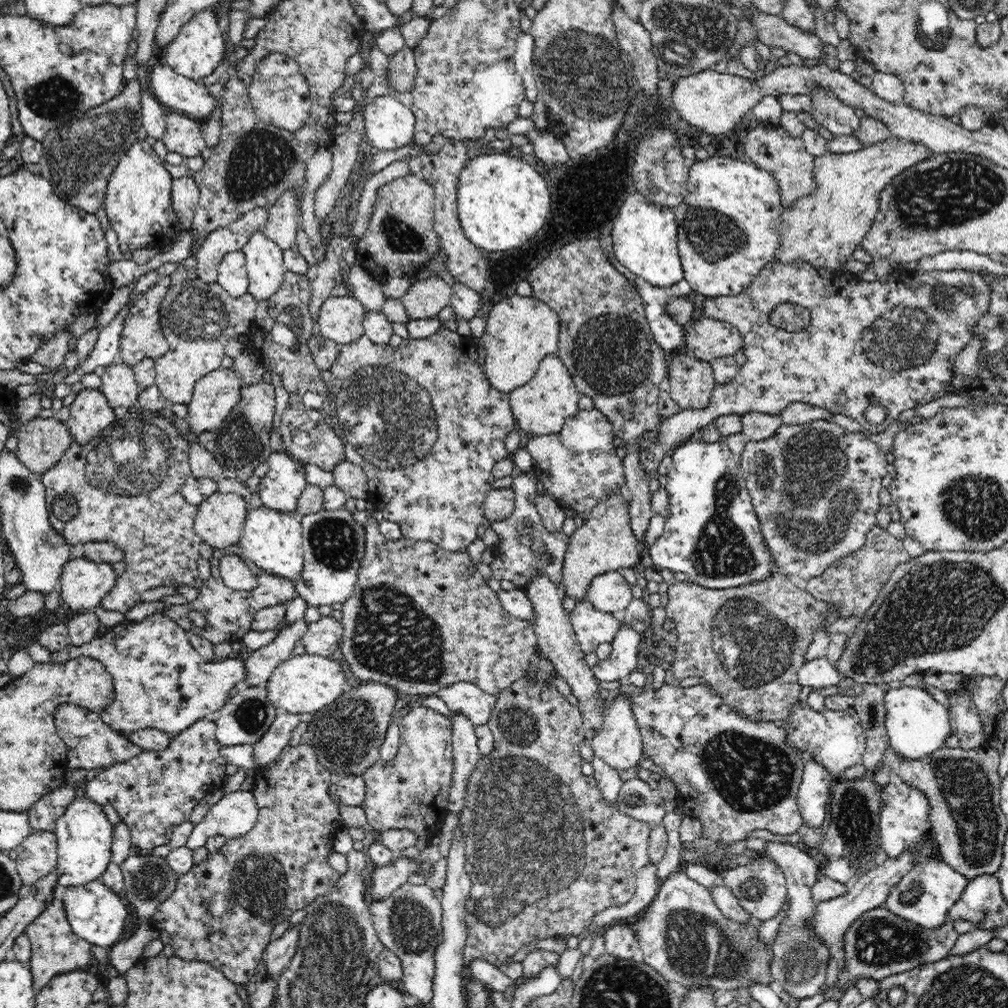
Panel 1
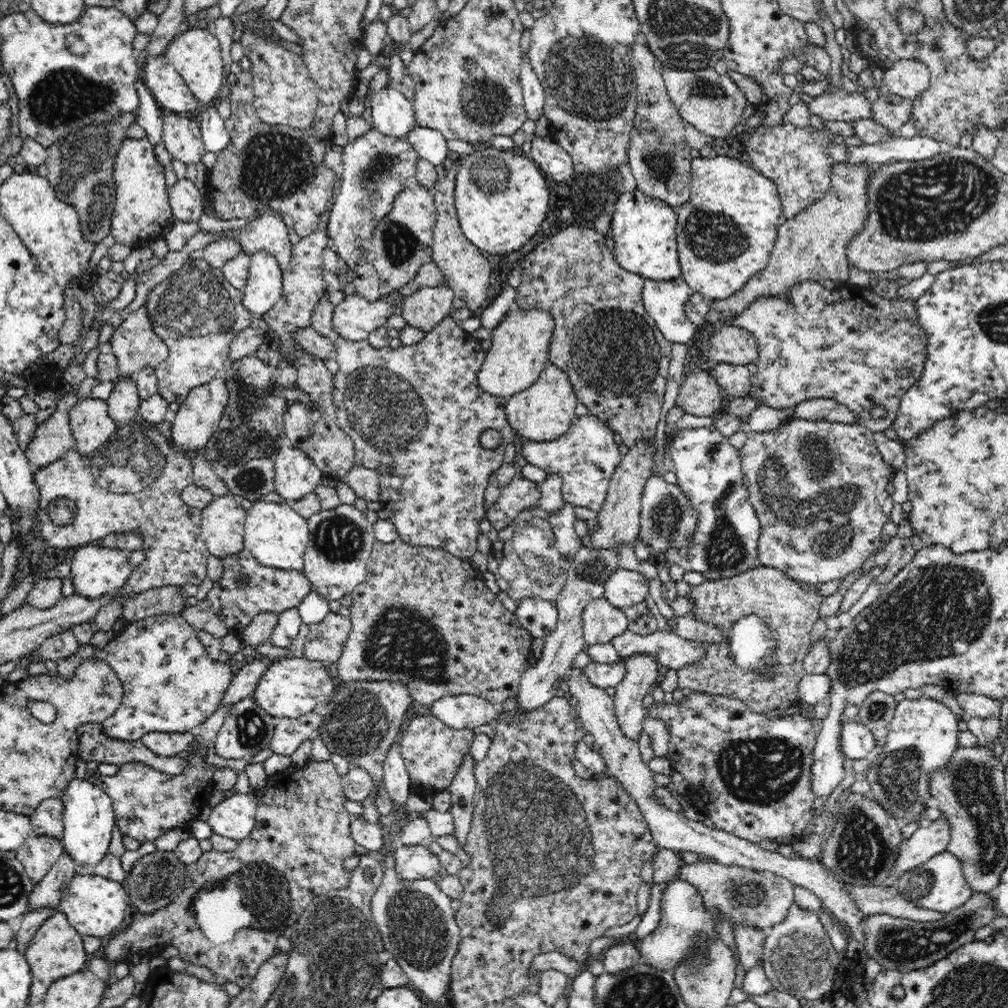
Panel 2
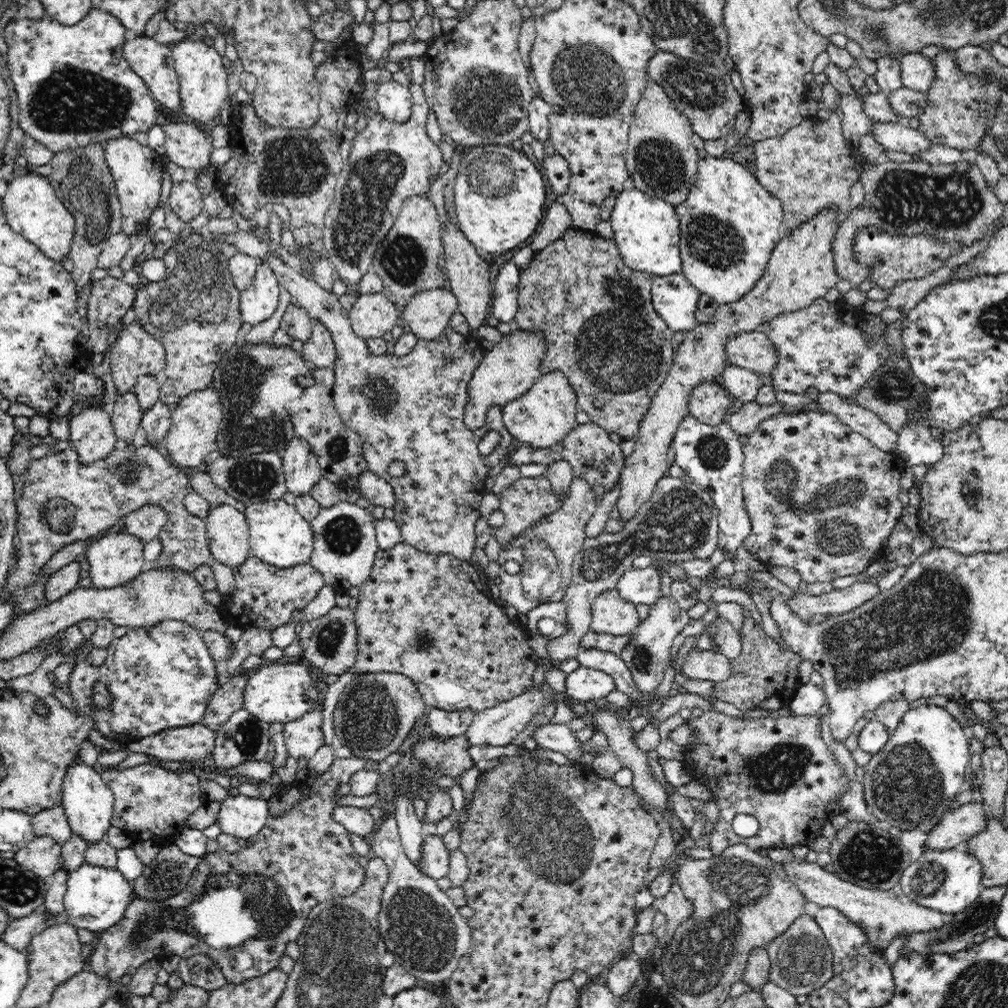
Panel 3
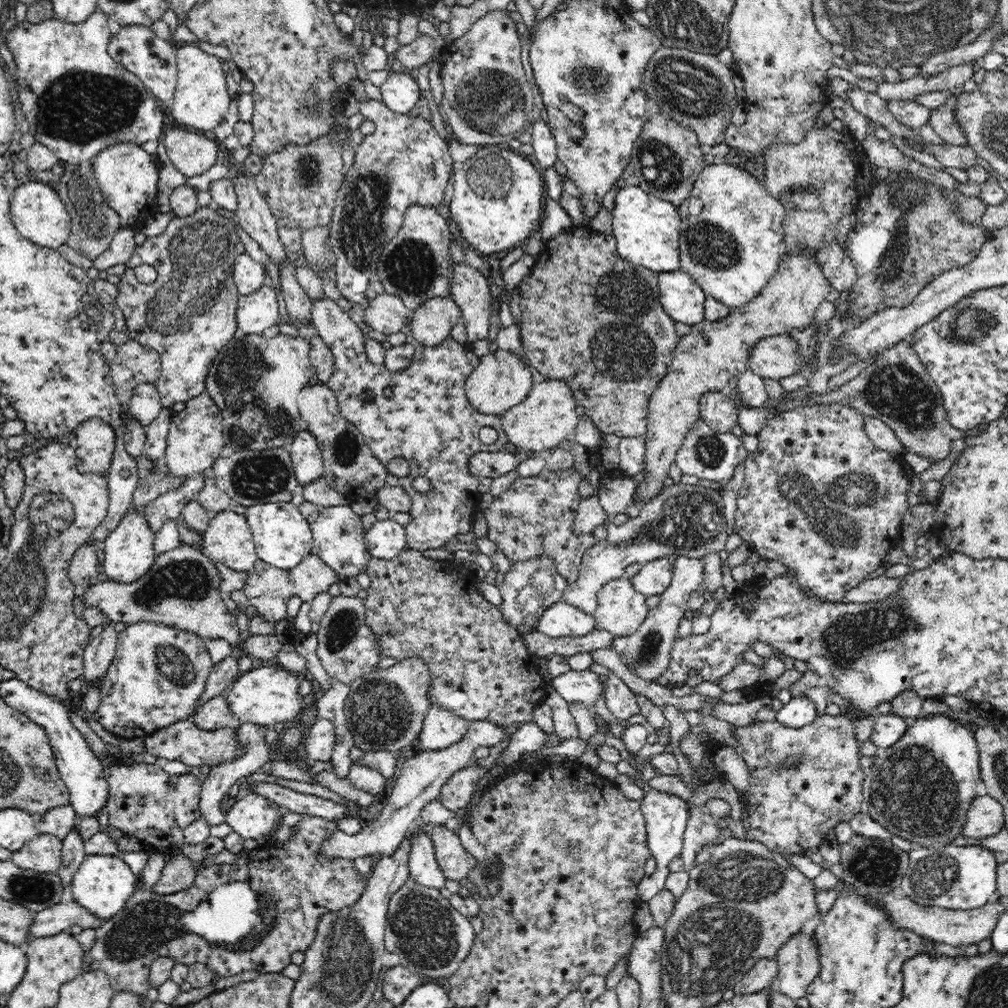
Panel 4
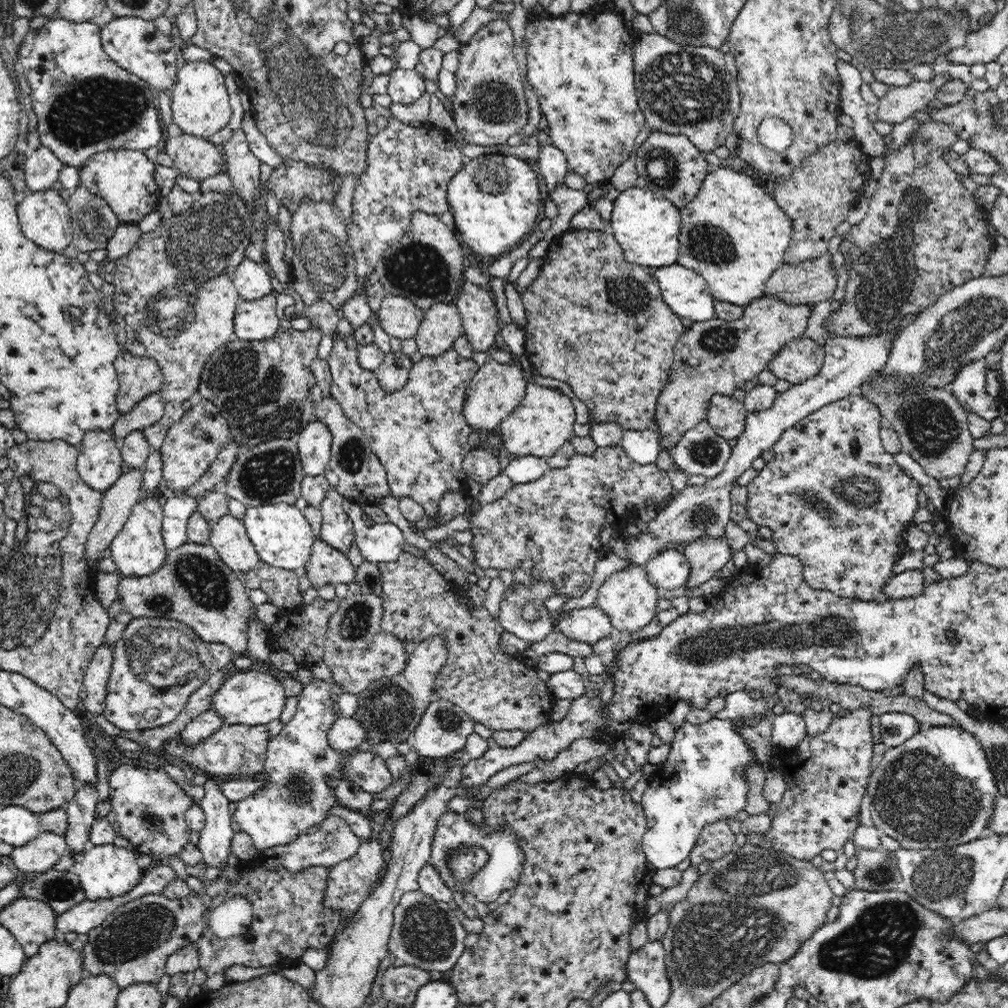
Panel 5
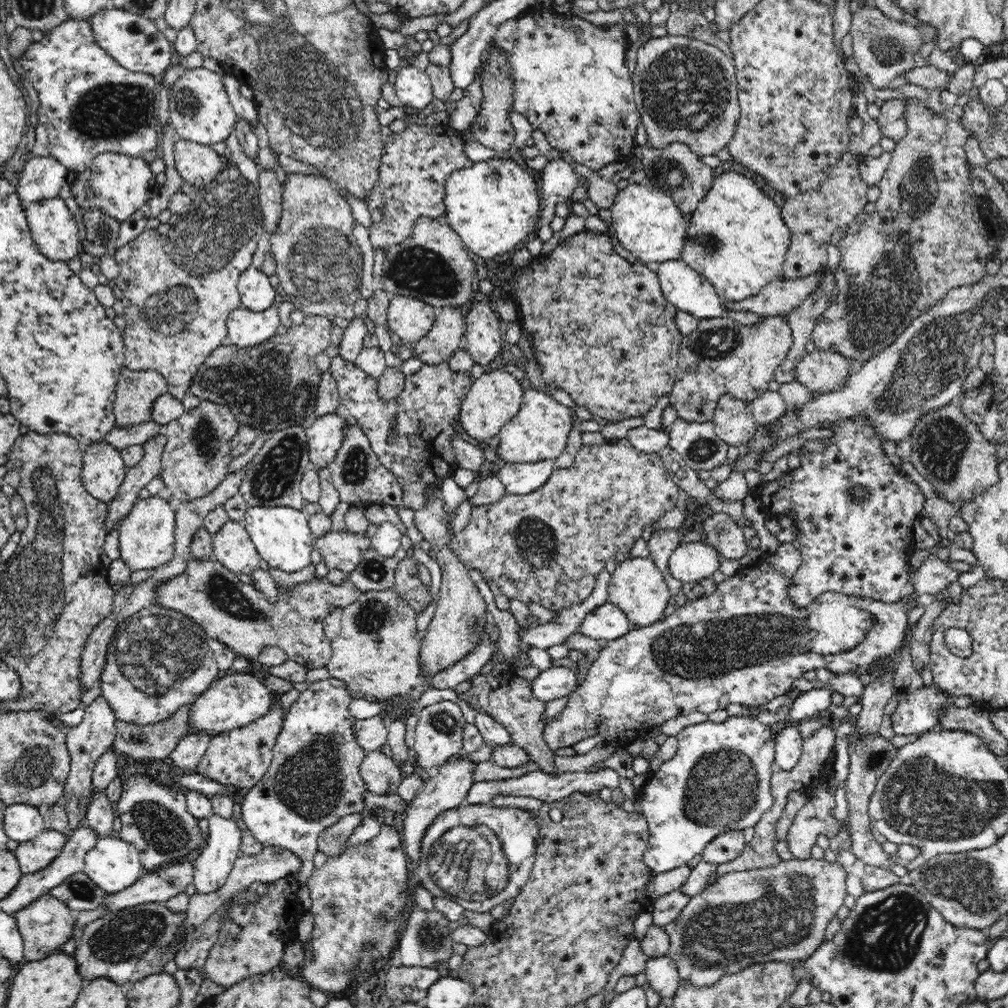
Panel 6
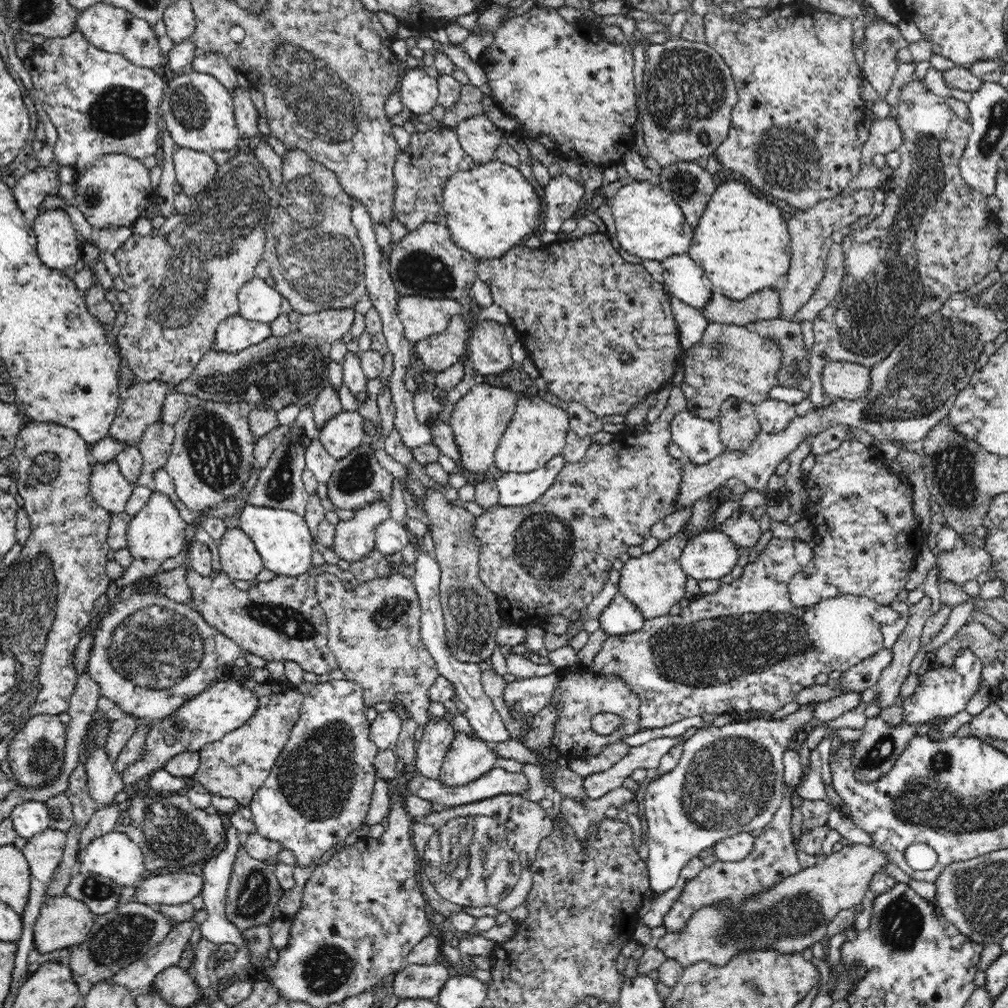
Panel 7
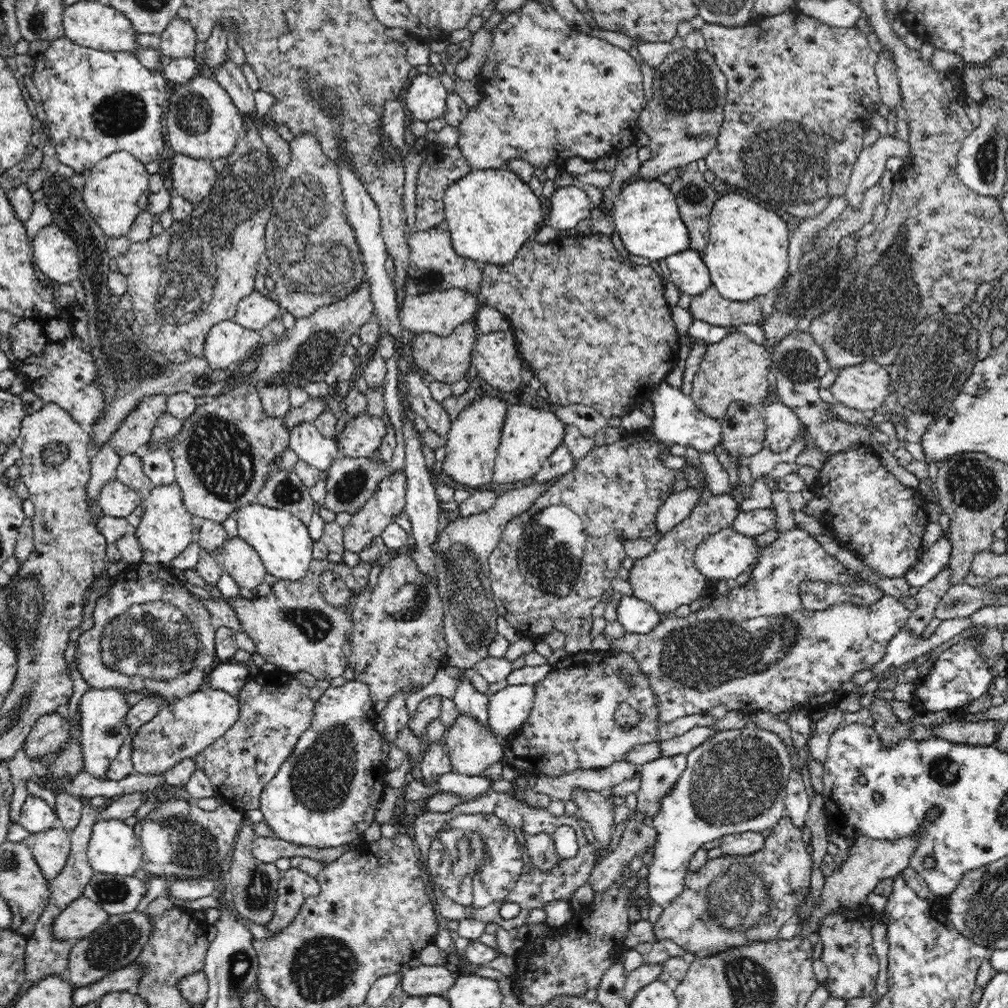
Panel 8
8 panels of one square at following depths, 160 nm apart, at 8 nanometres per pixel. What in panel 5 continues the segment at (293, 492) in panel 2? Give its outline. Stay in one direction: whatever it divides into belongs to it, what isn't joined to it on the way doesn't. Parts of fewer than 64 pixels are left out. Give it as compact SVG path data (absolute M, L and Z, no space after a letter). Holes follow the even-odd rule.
M315 419L301 430L297 439L305 475L324 475L331 460L333 439L330 429Z

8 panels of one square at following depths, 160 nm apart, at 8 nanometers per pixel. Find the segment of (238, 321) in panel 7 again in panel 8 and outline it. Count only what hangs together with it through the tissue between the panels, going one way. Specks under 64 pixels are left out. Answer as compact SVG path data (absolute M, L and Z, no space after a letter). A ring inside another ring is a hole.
M233 320L215 324L204 338L203 354L210 369L230 369L244 360L262 340L258 331L244 329Z

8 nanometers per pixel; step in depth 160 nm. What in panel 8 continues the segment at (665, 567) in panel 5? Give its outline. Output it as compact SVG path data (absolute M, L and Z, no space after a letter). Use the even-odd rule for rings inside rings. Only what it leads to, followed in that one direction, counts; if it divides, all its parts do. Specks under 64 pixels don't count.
M733 528L719 530L716 534L706 538L695 552L696 568L713 582L736 579L740 574L748 572L750 568L758 566L762 547L756 543L754 536L744 536Z

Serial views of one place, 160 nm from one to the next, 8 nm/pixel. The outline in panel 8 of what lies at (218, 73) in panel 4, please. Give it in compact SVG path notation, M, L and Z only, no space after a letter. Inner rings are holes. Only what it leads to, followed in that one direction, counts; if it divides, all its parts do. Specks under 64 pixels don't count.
M196 75L187 84L170 87L166 102L168 140L174 152L196 160L226 158L244 134L244 122L238 107L216 81Z

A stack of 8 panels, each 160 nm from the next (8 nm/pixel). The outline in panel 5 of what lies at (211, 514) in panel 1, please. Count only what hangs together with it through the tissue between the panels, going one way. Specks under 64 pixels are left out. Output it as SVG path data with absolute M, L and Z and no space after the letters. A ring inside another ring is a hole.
M228 515L217 520L211 526L207 544L218 551L226 566L239 574L261 565L261 558L247 535L242 519Z

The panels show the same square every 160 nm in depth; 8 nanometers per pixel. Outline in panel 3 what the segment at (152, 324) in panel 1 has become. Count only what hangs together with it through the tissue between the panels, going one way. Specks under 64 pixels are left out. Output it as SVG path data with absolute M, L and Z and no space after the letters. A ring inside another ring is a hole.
M134 321L118 333L110 349L111 375L117 395L126 394L136 384L139 376L157 374L165 367L166 349L150 333L146 333L138 321Z

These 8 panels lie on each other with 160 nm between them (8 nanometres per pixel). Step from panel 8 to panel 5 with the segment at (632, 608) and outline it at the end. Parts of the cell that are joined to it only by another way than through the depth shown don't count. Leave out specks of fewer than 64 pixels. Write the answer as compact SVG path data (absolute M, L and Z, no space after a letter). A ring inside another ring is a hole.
M597 605L574 609L559 620L557 628L564 636L589 645L610 637L615 629L610 617Z

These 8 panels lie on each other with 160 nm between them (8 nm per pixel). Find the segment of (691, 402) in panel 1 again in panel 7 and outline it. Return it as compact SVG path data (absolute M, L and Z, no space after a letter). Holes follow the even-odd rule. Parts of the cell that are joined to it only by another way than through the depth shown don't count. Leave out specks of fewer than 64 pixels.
M727 398L722 403L721 411L716 421L720 426L720 439L722 443L724 443L728 450L733 450L734 452L746 452L752 446L752 442L756 440L756 436L762 432L755 405L741 398Z

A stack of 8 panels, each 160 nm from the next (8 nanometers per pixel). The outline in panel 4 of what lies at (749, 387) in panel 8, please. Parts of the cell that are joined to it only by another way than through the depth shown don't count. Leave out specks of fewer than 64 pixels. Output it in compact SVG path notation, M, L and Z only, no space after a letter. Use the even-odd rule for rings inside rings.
M810 253L805 255L790 254L786 262L779 264L778 270L771 276L767 285L750 302L742 306L734 307L731 313L717 321L708 319L692 325L689 334L684 335L678 341L673 352L670 369L660 384L651 394L648 405L648 430L646 432L646 472L648 480L638 486L636 495L644 499L654 499L667 483L670 464L675 462L678 450L682 448L688 432L695 422L701 419L699 404L700 397L707 392L726 392L729 384L745 370L749 369L748 357L751 350L767 336L788 335L792 331L801 331L812 325L814 312L820 304L826 300L830 292L830 283L822 275L818 263L812 259Z

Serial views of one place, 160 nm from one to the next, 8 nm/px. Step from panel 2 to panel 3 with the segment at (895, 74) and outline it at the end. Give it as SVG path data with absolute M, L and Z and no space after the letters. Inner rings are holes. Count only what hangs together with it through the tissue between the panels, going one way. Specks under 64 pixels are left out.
M912 53L899 58L904 87L927 93L934 87L936 69L934 61L920 53Z

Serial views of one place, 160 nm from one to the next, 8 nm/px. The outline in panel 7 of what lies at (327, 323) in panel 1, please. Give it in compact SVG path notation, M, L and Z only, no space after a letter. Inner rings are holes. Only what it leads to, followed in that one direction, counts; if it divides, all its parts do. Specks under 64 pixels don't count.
M400 296L397 300L398 318L402 321L405 337L413 344L427 336L444 332L453 316L462 314L462 303L455 298L426 298L421 296Z

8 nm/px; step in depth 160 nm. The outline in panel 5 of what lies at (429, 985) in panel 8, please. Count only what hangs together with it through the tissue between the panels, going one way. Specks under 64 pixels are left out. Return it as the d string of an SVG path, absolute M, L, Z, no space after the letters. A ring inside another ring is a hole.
M409 965L390 966L384 972L381 992L387 1002L404 1006L412 1004L418 990L430 982L431 976L426 970Z

